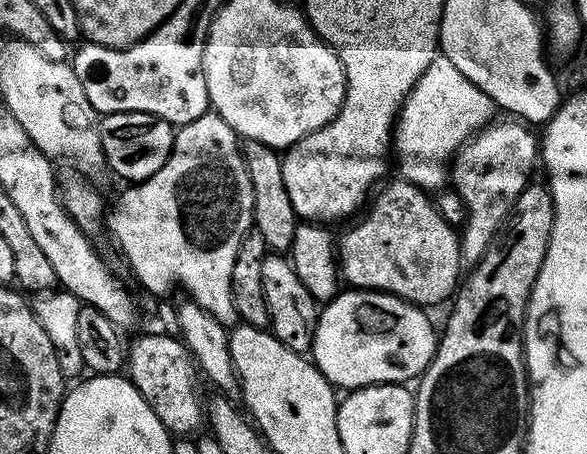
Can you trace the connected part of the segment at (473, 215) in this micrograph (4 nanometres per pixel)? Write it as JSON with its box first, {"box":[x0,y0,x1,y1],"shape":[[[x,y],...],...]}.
{"box":[450,119,538,267],"shape":[[[519,119],[493,120],[472,134],[450,161],[450,185],[456,188],[468,218],[460,238],[460,259],[465,266],[475,267],[492,245],[501,225],[512,210],[520,192],[530,184],[528,177],[538,165],[538,137]]]}

